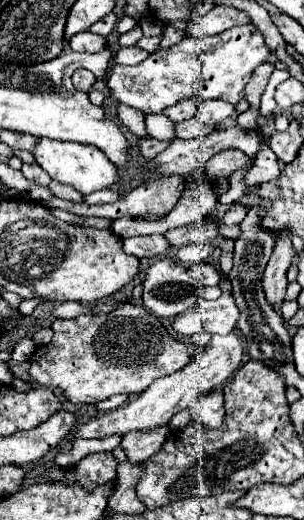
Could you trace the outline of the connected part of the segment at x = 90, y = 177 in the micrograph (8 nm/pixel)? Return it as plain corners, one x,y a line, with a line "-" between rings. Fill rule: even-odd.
41,138
37,148
33,150
33,156
35,156
37,164
51,176
51,180
67,184
83,196
87,196
91,192
97,192
97,190
107,190
107,188
113,188
115,184
119,184
119,174
117,174
115,164
107,162
107,156
95,146

